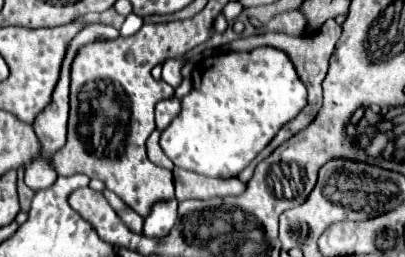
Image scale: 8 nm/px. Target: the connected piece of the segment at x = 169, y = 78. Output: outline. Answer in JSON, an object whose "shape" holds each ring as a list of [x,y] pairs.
{"shape":[[[186,58],[182,59],[170,59],[168,67],[162,67],[162,79],[176,89],[182,82],[181,69],[186,61]]]}

